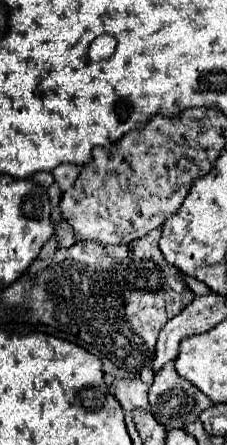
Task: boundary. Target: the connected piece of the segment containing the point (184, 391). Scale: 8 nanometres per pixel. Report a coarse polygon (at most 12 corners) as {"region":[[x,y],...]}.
{"region":[[175,371],[155,373],[149,389],[153,417],[183,429],[211,405]]}

